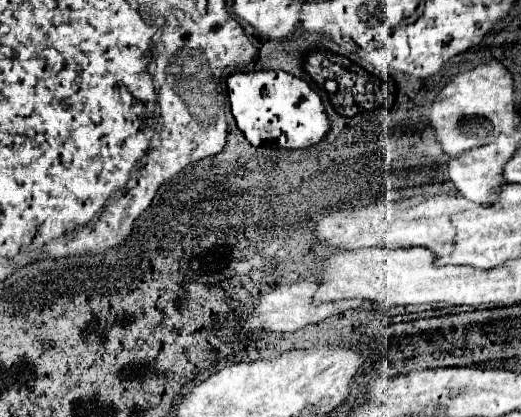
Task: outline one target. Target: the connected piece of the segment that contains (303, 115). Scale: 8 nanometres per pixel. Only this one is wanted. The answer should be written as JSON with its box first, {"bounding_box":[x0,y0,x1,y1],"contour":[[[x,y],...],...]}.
{"bounding_box":[227,72,331,150],"contour":[[[235,72],[227,80],[227,90],[237,126],[253,146],[277,142],[285,150],[305,150],[317,146],[331,130],[321,96],[305,80],[287,72]]]}

